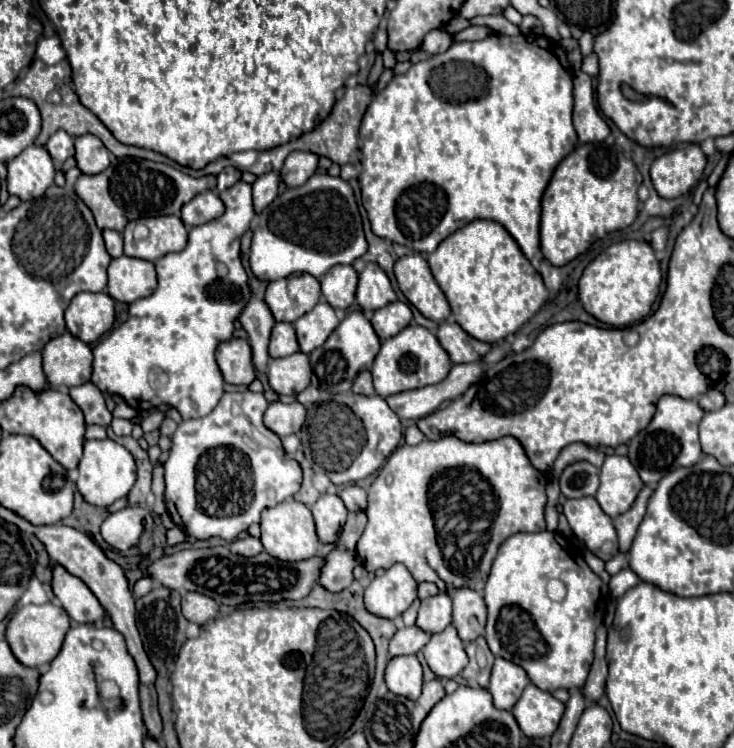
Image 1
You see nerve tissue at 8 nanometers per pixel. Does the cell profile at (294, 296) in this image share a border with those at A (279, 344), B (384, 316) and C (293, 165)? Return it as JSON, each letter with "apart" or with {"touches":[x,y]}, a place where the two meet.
{"A":{"touches":[285,322]},"B":"apart","C":"apart"}

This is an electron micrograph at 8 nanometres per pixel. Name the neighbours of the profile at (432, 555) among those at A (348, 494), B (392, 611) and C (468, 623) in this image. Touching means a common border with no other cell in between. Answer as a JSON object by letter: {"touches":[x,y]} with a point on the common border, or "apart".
{"A":{"touches":[367,498]},"B":{"touches":[406,567]},"C":{"touches":[468,587]}}

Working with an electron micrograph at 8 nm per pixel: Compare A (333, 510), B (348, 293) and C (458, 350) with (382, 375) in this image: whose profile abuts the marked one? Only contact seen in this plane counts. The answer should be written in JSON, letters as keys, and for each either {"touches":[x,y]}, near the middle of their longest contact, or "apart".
{"A":"apart","B":"apart","C":{"touches":[444,349]}}

